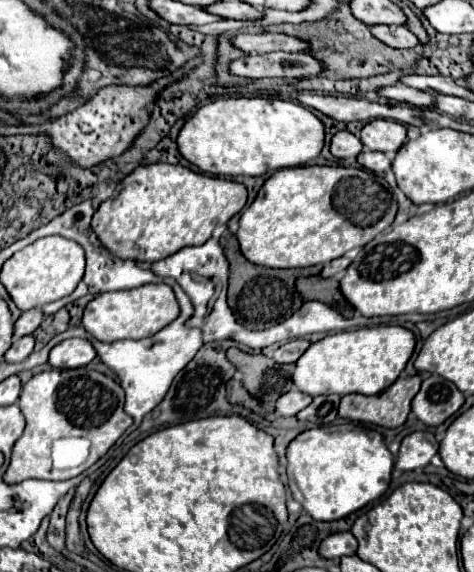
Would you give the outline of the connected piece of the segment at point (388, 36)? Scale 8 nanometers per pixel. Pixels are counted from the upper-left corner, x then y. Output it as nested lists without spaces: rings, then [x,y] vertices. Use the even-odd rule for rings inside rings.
[[[375,24],[375,26],[369,26],[369,30],[375,38],[385,42],[387,46],[393,46],[393,48],[415,48],[417,46],[417,38],[405,26]]]

